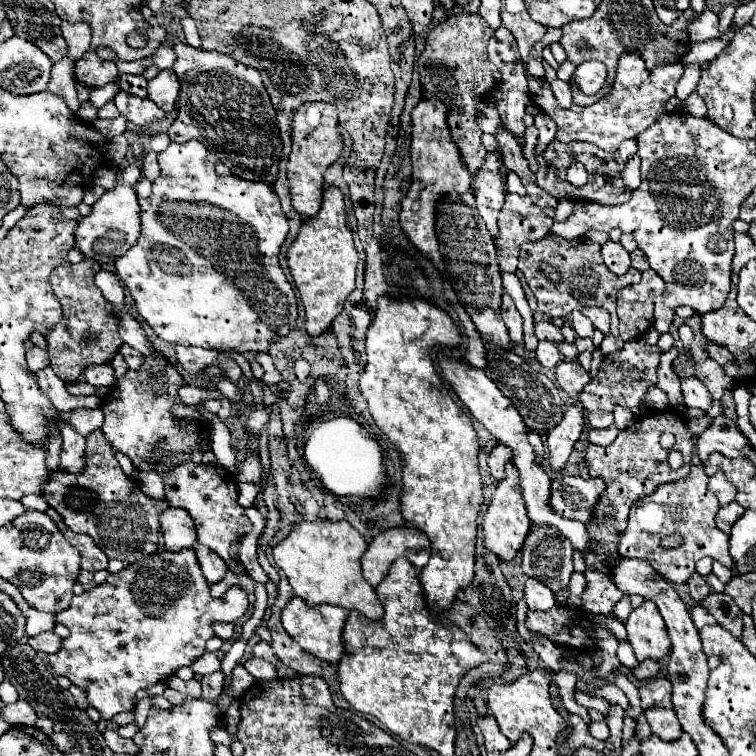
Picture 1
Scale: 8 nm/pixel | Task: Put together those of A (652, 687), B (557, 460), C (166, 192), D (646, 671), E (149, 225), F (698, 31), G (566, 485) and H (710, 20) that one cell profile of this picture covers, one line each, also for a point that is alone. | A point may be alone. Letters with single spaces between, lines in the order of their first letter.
A
B
C E
D
F H
G

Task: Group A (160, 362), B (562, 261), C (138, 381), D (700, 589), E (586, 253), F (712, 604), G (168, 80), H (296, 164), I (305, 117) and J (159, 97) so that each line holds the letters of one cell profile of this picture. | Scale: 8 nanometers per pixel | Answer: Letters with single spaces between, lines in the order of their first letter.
A C
B E
D
F
G J
H I

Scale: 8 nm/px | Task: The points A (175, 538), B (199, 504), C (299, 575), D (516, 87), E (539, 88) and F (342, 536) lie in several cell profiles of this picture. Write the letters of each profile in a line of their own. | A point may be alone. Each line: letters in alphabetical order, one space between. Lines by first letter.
A
B
C F
D
E

